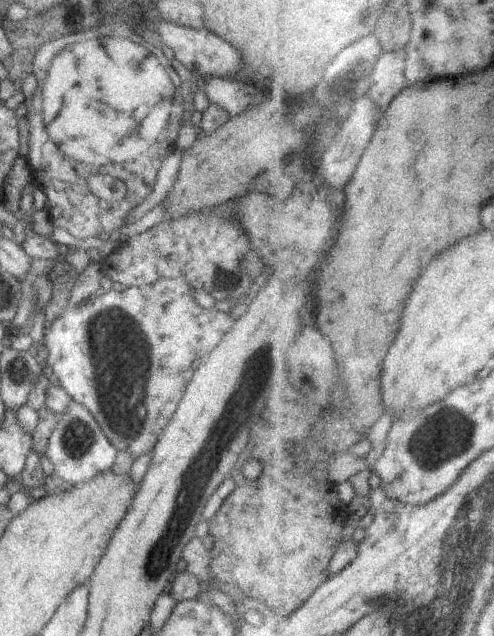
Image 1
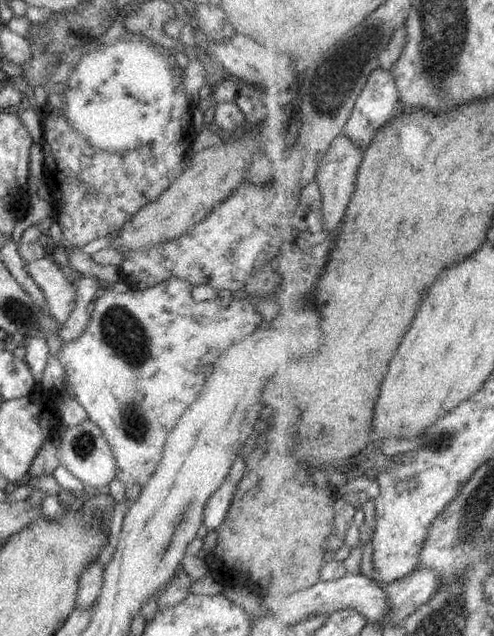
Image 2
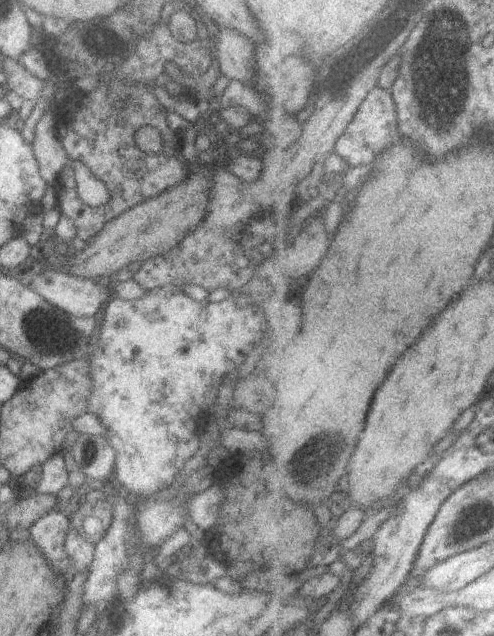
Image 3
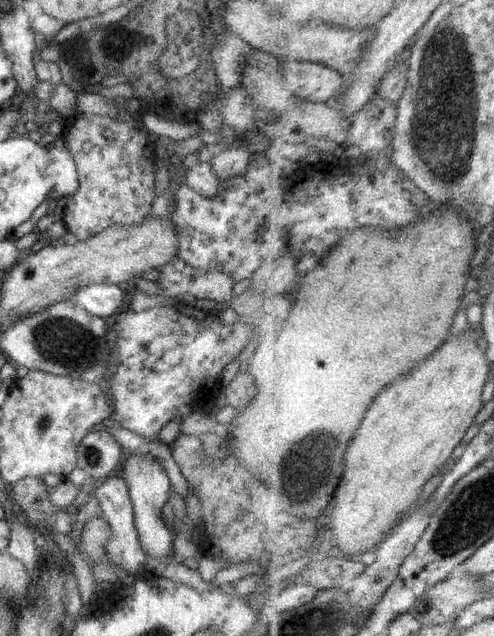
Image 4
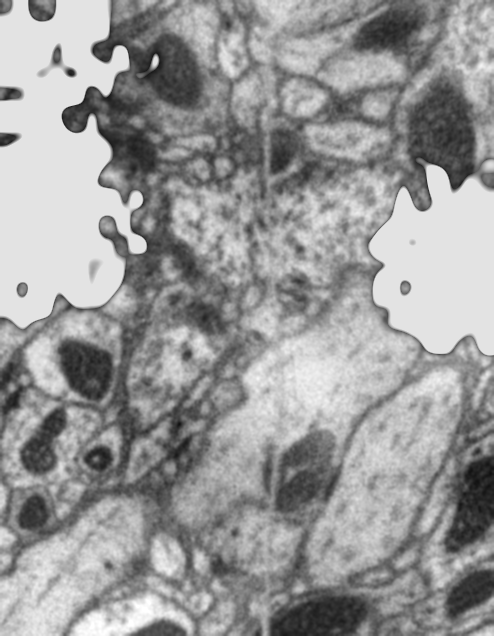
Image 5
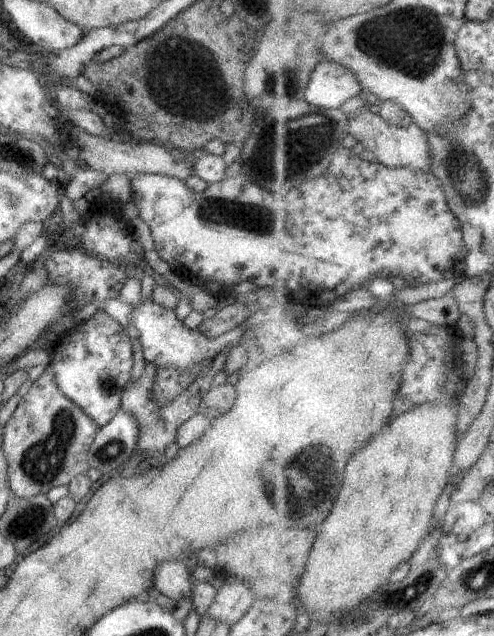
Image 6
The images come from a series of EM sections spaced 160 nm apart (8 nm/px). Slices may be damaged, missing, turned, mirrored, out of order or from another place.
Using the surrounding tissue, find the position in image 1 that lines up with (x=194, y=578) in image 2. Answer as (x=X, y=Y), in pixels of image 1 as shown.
(x=193, y=573)

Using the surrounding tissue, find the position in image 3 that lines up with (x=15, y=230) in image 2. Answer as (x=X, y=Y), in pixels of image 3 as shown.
(x=11, y=230)

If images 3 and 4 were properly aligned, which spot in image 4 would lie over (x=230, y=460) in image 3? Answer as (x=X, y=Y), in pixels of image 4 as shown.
(x=229, y=458)

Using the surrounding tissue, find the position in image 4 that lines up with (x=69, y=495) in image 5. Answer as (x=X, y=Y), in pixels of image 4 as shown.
(x=68, y=494)

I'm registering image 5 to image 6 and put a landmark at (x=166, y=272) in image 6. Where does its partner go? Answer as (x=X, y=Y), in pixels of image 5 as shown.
(x=171, y=268)

